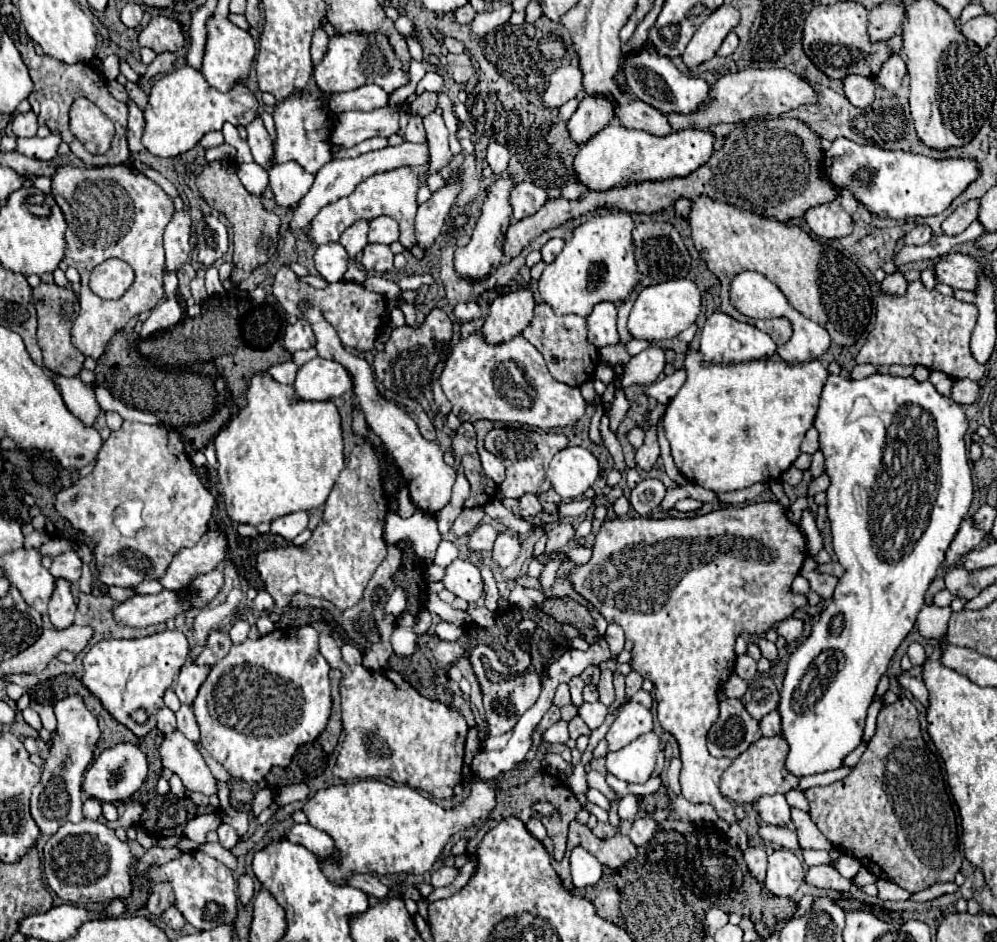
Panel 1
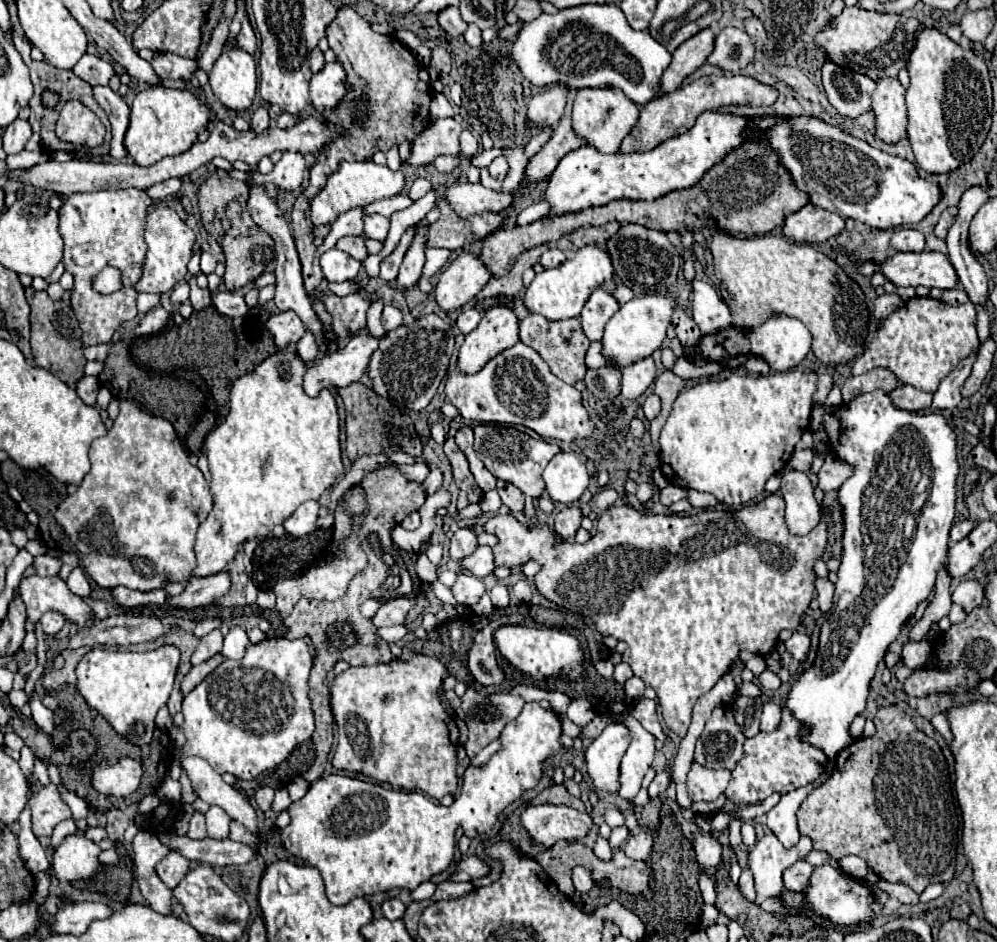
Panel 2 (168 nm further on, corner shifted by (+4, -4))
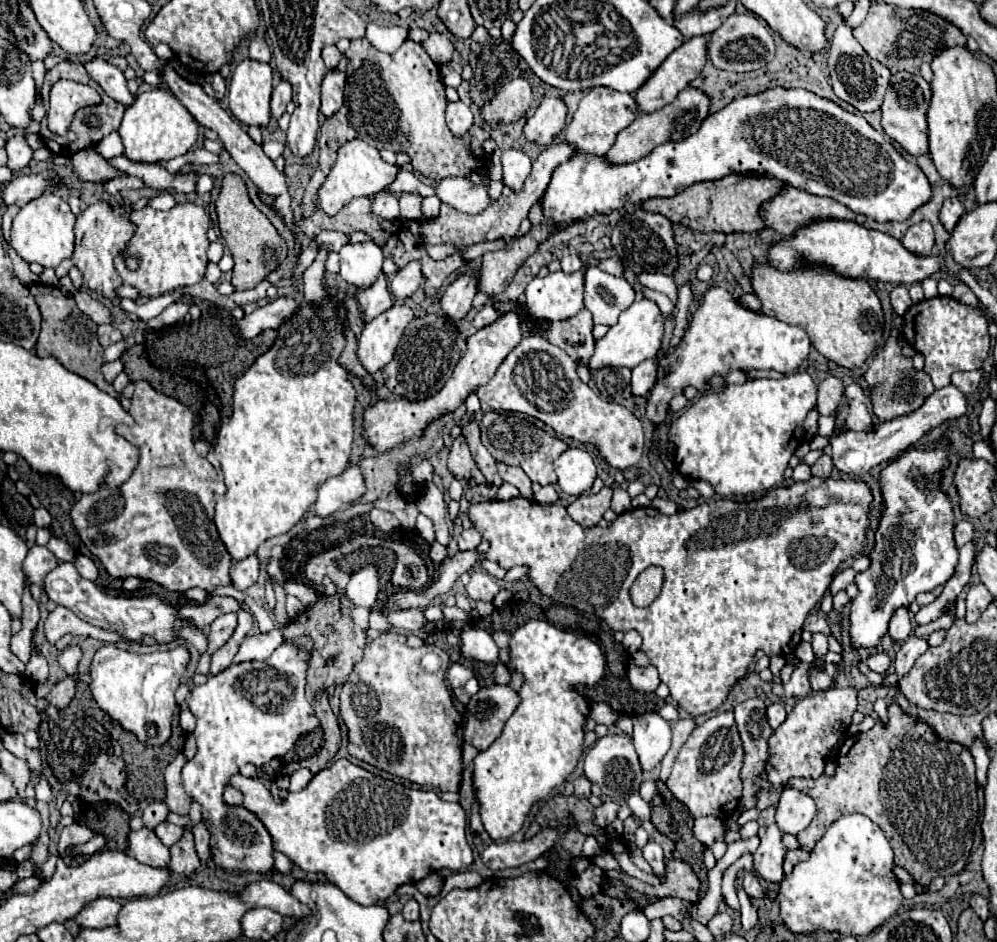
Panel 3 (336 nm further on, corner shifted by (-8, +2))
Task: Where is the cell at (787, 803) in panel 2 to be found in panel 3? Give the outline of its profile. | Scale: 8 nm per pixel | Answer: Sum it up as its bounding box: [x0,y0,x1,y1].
[776,788,816,834]

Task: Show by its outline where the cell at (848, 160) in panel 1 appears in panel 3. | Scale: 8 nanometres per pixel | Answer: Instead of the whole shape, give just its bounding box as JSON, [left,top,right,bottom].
[542,88,930,222]

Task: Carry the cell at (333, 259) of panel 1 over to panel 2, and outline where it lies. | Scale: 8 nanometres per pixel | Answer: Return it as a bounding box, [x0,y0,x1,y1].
[320,250,360,282]

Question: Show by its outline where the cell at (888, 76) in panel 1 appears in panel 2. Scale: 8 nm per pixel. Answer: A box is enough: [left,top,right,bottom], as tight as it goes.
[872,78,906,144]

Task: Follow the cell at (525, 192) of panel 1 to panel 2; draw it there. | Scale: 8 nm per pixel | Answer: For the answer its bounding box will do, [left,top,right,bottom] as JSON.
[446,184,514,216]

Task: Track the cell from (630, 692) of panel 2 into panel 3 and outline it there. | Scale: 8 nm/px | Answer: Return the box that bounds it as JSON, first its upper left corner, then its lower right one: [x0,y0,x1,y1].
[628,666,660,692]

